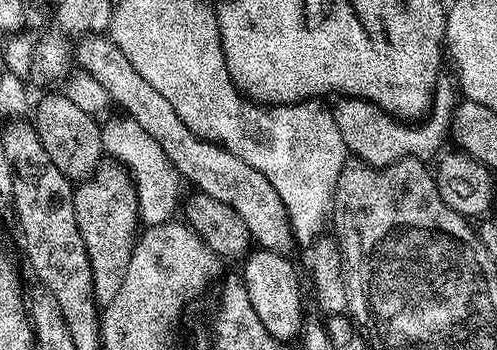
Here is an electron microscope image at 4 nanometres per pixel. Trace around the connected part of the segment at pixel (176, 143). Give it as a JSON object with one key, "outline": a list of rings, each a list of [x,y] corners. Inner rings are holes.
{"outline":[[[88,34],[84,40],[78,44],[78,51],[75,53],[74,60],[83,71],[90,74],[102,86],[102,90],[108,92],[109,101],[121,108],[123,115],[129,120],[138,122],[158,146],[162,146],[162,154],[170,158],[170,162],[176,167],[177,177],[189,180],[193,184],[195,191],[202,195],[209,195],[210,198],[226,202],[238,212],[239,217],[249,228],[251,239],[261,248],[269,248],[272,252],[291,253],[294,248],[294,237],[292,227],[288,221],[282,200],[270,186],[268,179],[254,166],[242,162],[234,154],[227,152],[219,144],[211,144],[209,140],[203,140],[200,136],[195,136],[178,118],[174,106],[130,66],[130,58],[118,50],[118,46],[104,34]],[[80,63],[80,64],[79,64]],[[185,176],[185,177],[184,177]]]}

